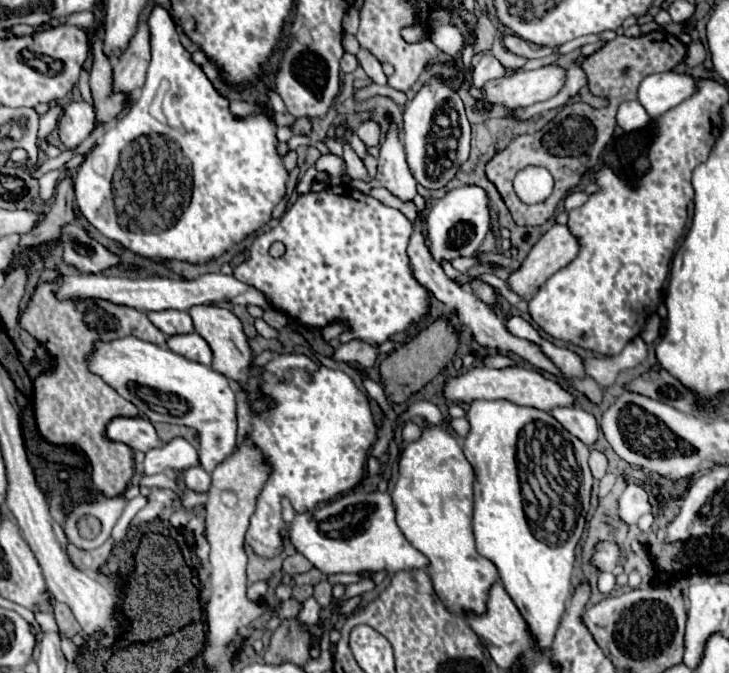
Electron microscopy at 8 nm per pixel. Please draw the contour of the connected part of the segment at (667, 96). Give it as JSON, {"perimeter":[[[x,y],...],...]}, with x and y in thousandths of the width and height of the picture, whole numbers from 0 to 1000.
{"perimeter":[[[904,107],[888,113],[877,128],[877,152],[890,172],[907,172],[959,134],[962,116],[931,107]]]}

